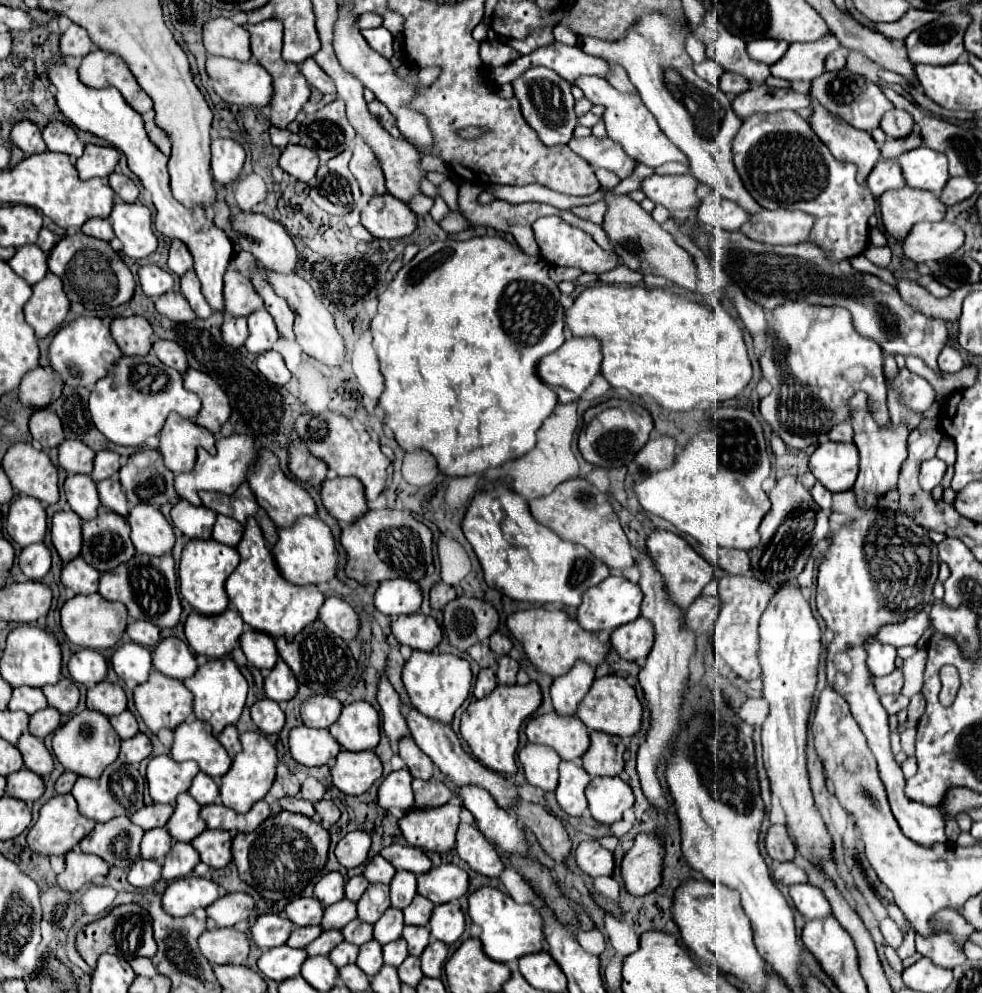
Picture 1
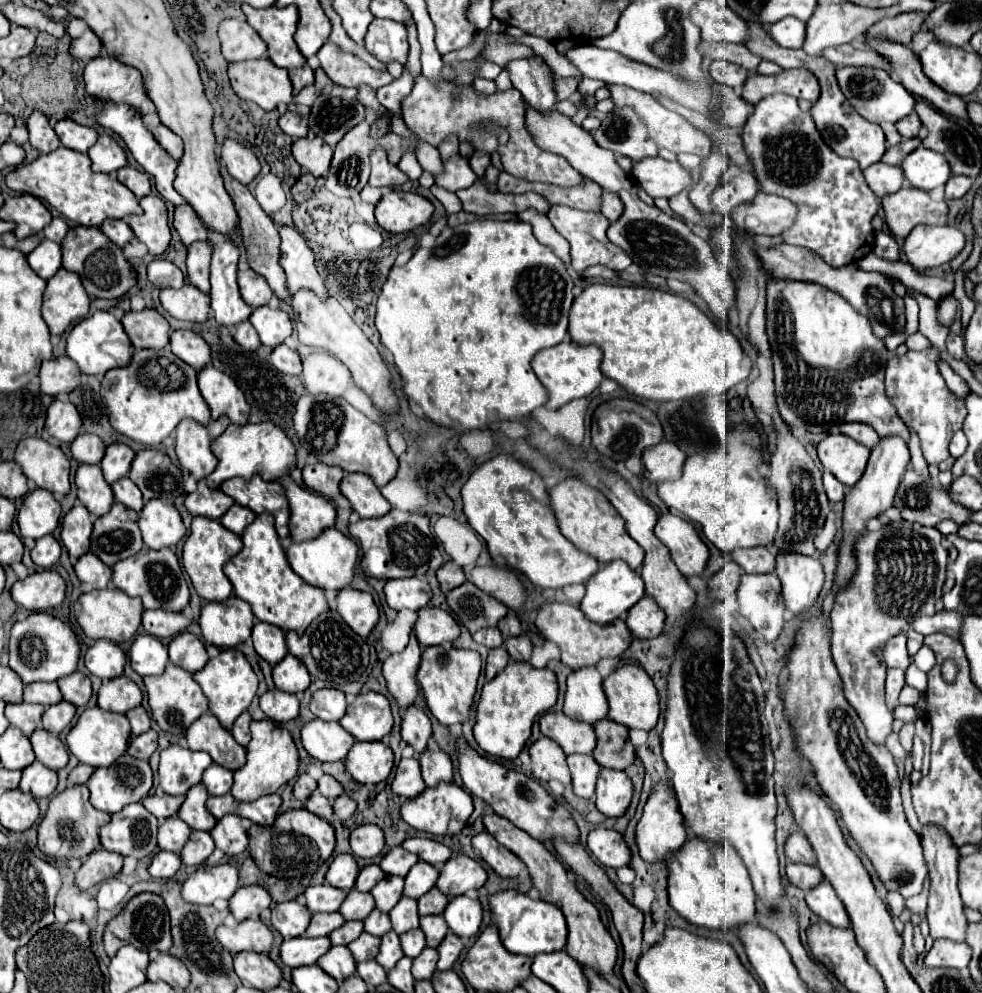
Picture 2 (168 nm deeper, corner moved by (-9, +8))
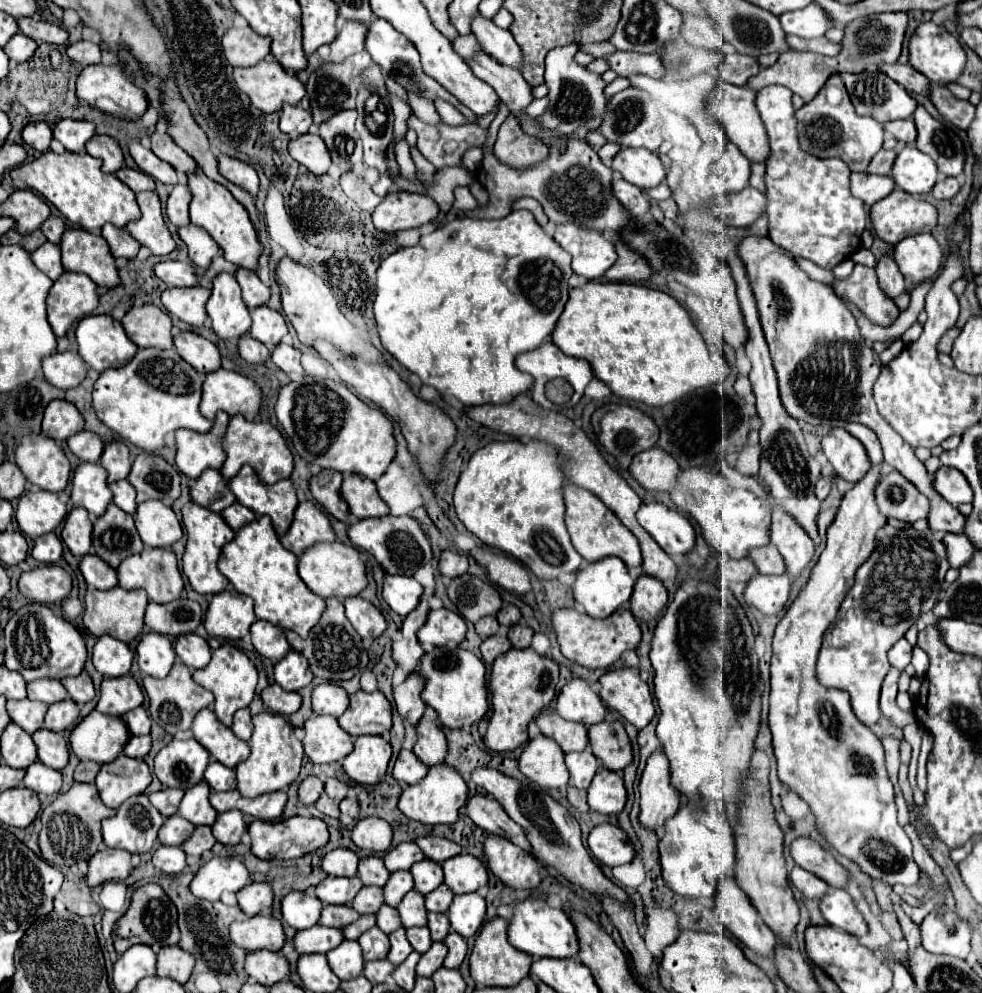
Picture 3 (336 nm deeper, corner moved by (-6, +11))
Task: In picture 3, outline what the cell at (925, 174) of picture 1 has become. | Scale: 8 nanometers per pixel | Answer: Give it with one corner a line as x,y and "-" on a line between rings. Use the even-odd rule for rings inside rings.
907,145
899,151
891,177
903,191
911,195
921,195
933,189
933,185
937,183
939,171
933,159
929,159
929,155
921,153
917,147

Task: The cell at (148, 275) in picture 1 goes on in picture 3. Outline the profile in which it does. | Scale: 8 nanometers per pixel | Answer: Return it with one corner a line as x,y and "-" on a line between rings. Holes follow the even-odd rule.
159,261
153,271
167,287
193,287
197,281
189,261

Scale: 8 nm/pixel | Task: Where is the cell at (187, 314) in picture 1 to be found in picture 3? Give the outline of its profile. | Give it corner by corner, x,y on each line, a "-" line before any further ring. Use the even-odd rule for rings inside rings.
171,287
161,293
163,307
177,319
201,327
207,319
205,303
211,291
205,287

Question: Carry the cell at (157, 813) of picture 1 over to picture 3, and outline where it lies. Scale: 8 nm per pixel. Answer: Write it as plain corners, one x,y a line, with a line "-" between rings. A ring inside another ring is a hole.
161,789
157,793
149,793
149,801
163,817
171,817
173,813
177,813
181,799
183,799
183,791
177,789

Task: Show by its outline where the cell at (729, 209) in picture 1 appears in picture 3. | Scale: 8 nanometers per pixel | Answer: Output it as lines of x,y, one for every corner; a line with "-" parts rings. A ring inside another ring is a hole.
727,143
725,155
717,163
717,175
719,179
715,179
711,195
737,193
749,185
749,159
733,143

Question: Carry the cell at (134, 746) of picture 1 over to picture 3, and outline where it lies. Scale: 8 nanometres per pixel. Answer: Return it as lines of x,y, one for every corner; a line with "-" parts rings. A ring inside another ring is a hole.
141,735
141,737
131,737
123,753
127,757
145,757
149,751
151,751
151,737

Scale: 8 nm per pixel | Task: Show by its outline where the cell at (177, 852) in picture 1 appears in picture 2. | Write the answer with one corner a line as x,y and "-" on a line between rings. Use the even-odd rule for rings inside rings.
192,832
190,840
186,842
184,850
182,850
182,864
192,866
192,864
202,864
210,854
214,852
214,840
210,836
210,832

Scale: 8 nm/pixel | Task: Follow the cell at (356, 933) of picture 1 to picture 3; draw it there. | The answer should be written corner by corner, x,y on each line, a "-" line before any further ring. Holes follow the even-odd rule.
383,905
383,907
375,913
375,917
377,917
377,927
379,927
383,933
387,933
387,935
401,927
401,919
399,919
397,909
393,909
393,907
389,907
389,905

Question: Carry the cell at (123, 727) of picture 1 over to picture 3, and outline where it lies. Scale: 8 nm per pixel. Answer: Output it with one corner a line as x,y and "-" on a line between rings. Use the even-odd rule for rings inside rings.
137,707
129,713
125,713
123,719
125,719
131,735
147,735
151,729
151,719
143,707

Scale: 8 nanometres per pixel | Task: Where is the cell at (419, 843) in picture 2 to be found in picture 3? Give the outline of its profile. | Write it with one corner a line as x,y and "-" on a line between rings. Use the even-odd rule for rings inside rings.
421,837
415,843
421,847
421,851
427,859
437,861
437,863
443,863
445,859
461,853
461,847
457,843
443,839
443,837

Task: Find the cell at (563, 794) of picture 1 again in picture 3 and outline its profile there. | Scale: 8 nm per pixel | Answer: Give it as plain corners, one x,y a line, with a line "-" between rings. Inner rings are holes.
587,746
587,749
581,753
567,753
565,763
571,773
571,783
577,789
589,789
591,779
595,777
595,773
599,769
599,761
593,755
591,747

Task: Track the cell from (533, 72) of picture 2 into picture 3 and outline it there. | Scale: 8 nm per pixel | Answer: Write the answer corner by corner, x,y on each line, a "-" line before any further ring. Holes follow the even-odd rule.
479,13
475,15
475,19
471,23
471,31
489,57
497,59
501,65
509,65
509,67
521,71
523,55
511,35
511,31
499,29
493,21
483,19

